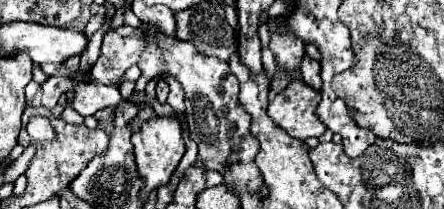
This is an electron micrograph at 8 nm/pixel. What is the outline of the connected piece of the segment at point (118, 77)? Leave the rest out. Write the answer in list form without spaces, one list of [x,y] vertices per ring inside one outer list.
[[[121,26],[107,32],[103,36],[101,56],[91,68],[91,82],[119,88],[123,84],[125,70],[137,64],[143,50],[145,36],[141,36],[141,28]]]

